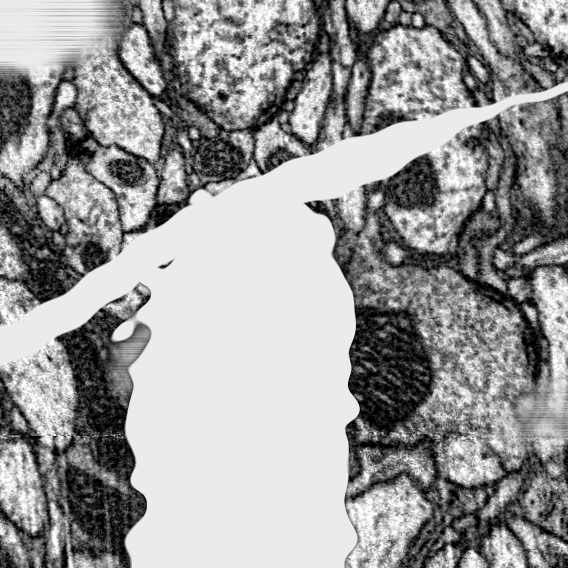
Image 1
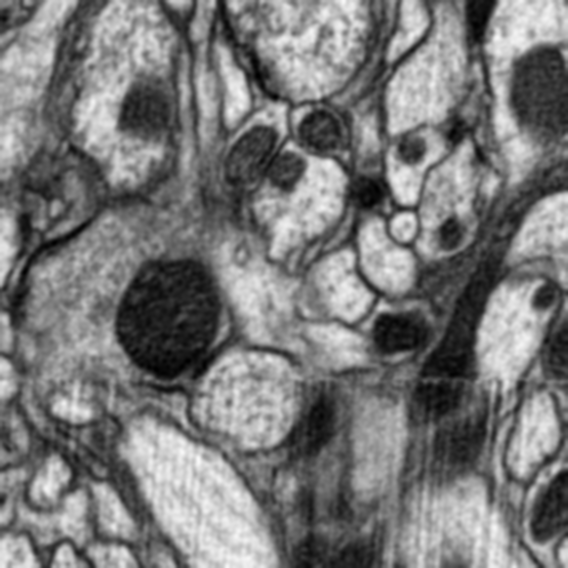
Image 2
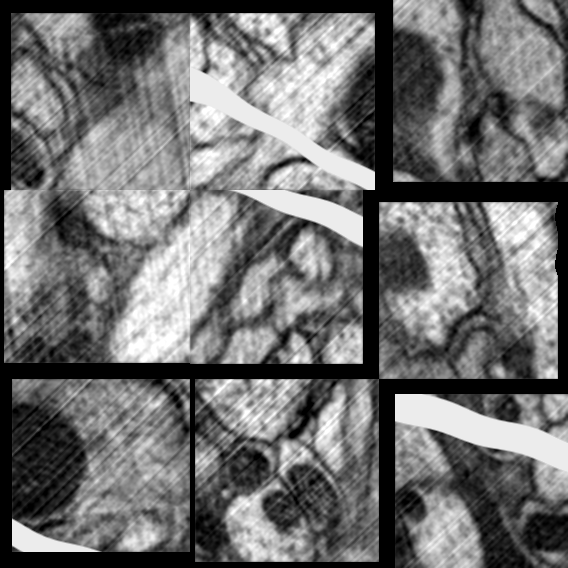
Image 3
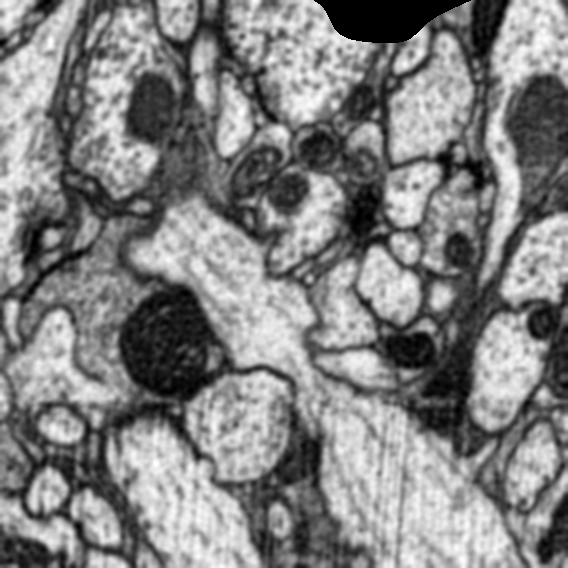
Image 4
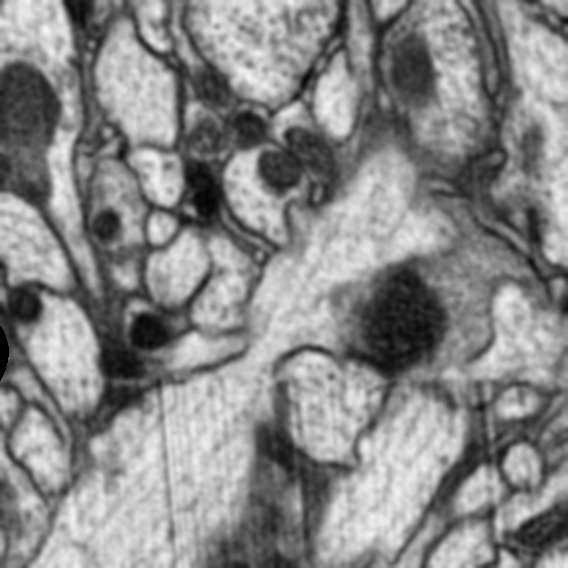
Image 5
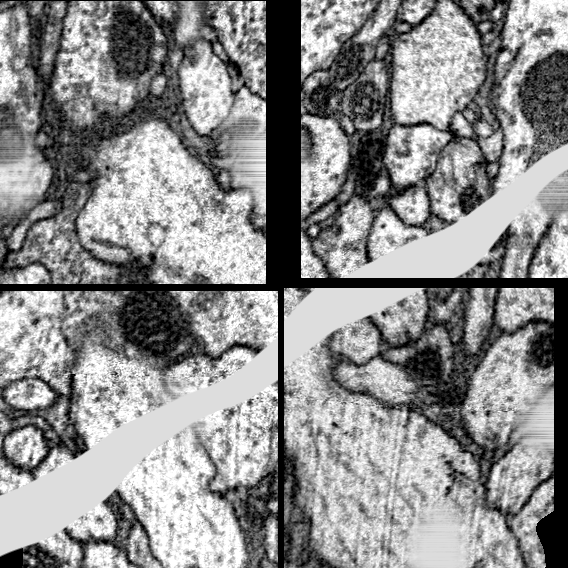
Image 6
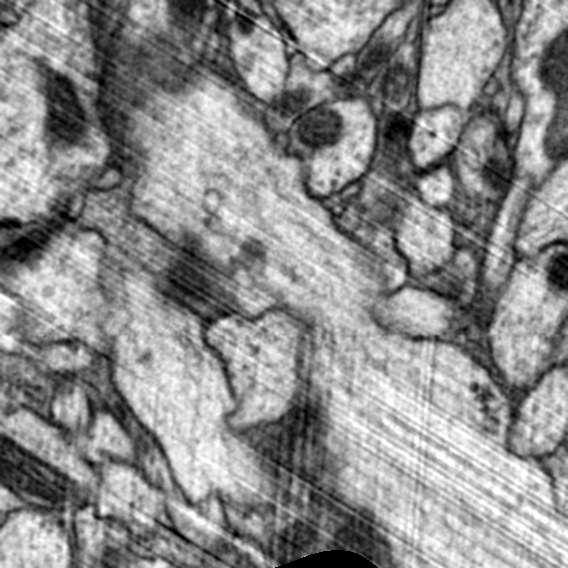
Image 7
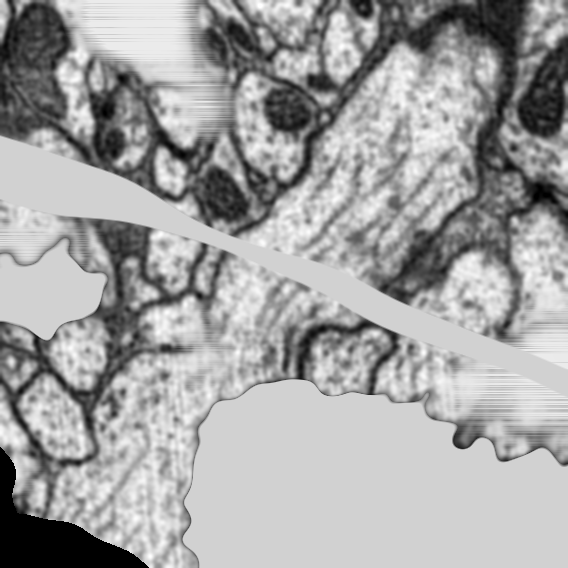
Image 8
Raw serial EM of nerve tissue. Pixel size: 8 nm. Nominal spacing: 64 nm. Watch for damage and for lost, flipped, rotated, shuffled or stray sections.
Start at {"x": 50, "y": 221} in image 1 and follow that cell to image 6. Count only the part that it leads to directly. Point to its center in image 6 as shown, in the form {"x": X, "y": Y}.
{"x": 491, "y": 147}

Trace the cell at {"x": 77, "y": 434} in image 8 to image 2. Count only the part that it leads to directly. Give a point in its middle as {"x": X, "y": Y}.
{"x": 537, "y": 434}

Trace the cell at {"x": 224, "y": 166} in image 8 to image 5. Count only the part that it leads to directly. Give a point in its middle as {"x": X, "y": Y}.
{"x": 219, "y": 306}

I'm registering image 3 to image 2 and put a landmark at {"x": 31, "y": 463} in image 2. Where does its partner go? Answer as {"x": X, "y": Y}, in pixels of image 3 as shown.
{"x": 328, "y": 243}

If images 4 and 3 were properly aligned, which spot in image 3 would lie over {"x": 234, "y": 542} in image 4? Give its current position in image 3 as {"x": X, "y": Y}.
{"x": 148, "y": 308}

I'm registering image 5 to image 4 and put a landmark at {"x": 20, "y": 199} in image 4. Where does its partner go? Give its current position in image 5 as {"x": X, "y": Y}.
{"x": 547, "y": 177}

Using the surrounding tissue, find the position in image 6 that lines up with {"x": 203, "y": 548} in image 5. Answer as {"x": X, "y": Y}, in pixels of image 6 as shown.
{"x": 359, "y": 566}

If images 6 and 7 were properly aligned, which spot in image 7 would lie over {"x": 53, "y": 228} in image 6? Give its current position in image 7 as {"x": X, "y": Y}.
{"x": 110, "y": 197}

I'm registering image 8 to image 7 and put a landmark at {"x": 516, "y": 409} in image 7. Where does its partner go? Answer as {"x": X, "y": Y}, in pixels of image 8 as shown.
{"x": 84, "y": 412}

